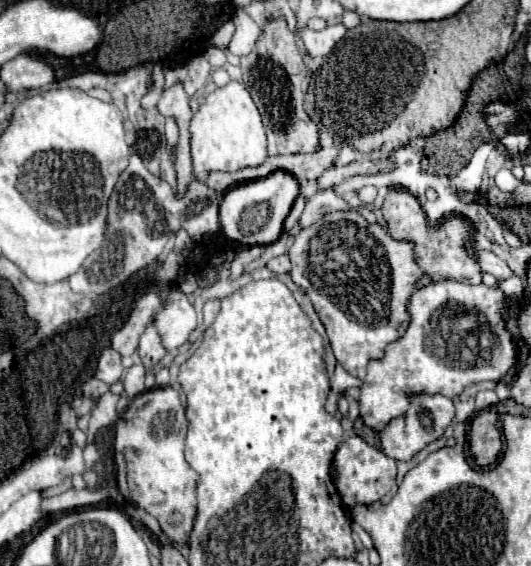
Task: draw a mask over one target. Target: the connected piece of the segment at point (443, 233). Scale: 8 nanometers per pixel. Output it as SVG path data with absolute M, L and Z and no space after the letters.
M390 188L388 196L382 204L382 214L384 214L384 220L394 238L408 238L408 240L416 242L418 262L420 262L422 270L428 272L428 276L434 282L440 282L440 280L456 280L462 284L480 284L482 282L482 270L480 270L478 262L474 260L474 256L468 252L468 248L474 244L472 242L474 228L468 218L454 214L434 226L432 222L426 220L426 214L424 214L418 198L412 196L404 188Z

